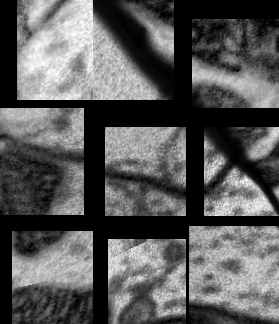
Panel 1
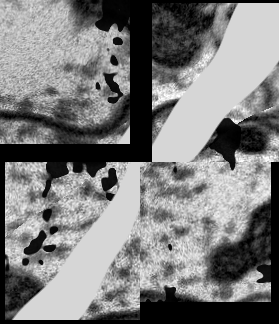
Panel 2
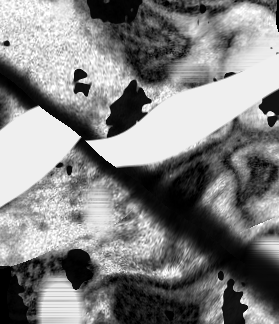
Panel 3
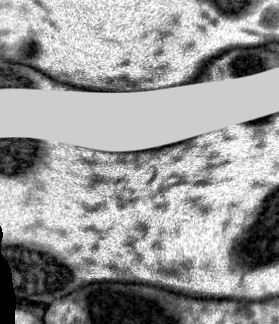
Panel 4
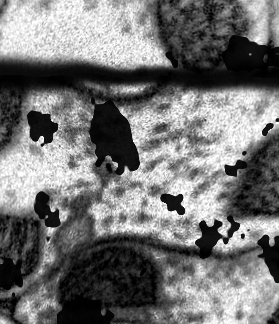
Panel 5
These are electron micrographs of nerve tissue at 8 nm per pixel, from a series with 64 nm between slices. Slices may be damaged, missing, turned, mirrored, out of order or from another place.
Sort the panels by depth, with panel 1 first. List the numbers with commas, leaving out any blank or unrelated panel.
1, 5, 3, 4, 2

